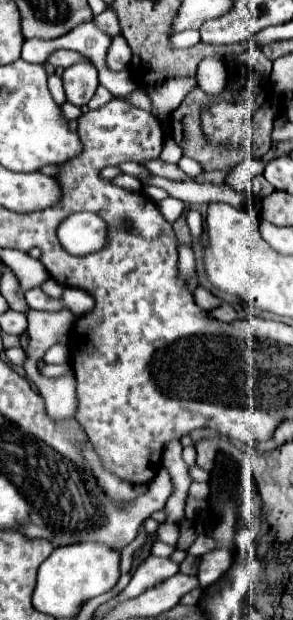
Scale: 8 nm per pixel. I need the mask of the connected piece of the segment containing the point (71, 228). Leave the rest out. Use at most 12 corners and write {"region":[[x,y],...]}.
{"region":[[74,213],[58,227],[62,247],[84,256],[106,245],[106,223]]}

